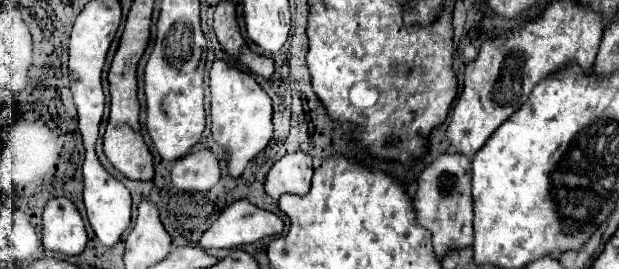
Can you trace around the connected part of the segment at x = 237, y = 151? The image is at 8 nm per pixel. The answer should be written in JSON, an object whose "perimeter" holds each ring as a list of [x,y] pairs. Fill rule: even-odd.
{"perimeter":[[[225,60],[213,62],[209,72],[209,88],[211,88],[213,140],[229,154],[229,174],[233,178],[239,178],[243,174],[245,164],[255,154],[259,154],[273,136],[271,98],[249,72],[243,72]]]}

